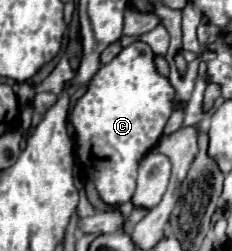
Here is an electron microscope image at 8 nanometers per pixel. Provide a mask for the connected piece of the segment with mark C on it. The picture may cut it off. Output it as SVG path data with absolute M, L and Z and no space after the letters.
M134 42L124 48L110 64L104 64L98 74L92 78L86 94L76 102L72 110L72 126L76 130L76 158L84 168L84 176L92 178L100 198L106 204L124 204L132 198L136 190L136 170L140 160L158 144L164 124L172 114L174 88L168 78L156 72L152 64L152 50L144 42Z

